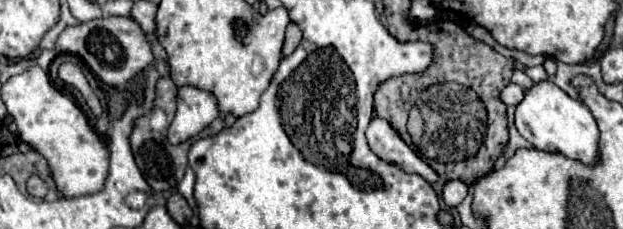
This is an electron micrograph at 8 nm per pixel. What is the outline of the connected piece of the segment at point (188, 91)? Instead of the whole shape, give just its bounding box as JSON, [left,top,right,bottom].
[167,86,217,144]

